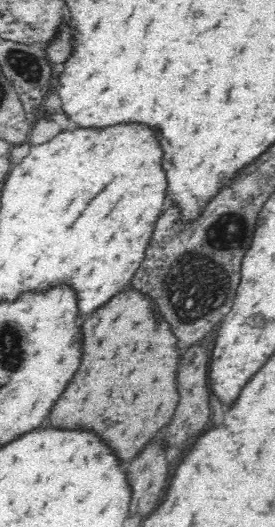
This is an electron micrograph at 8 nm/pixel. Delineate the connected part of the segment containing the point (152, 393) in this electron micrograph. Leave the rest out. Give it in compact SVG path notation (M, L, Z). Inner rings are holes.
M127 292L111 300L107 308L99 308L91 320L85 320L81 344L81 370L75 372L71 384L53 406L53 412L49 414L49 426L61 430L87 430L99 436L113 450L113 456L119 462L129 464L173 418L175 406L179 402L179 394L175 392L175 366L179 364L175 338L171 336L167 324L157 320L151 302L145 296ZM109 362L131 362L131 370L103 370L109 368Z

